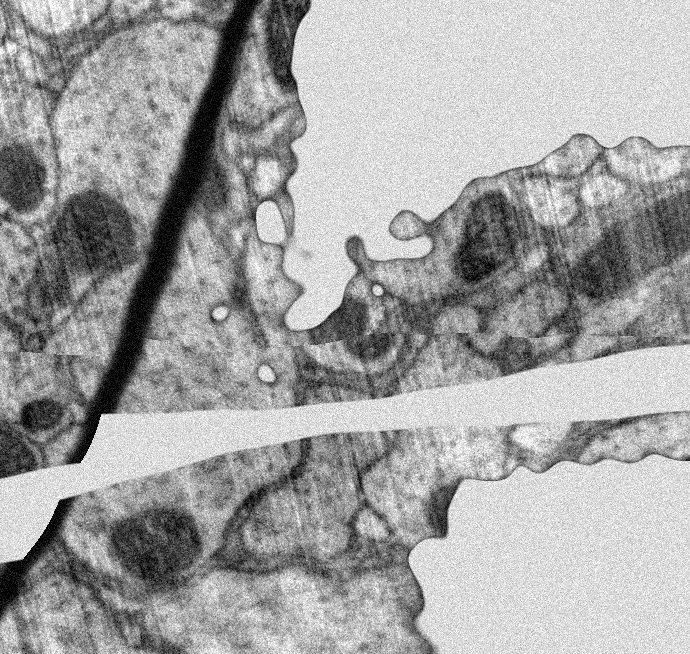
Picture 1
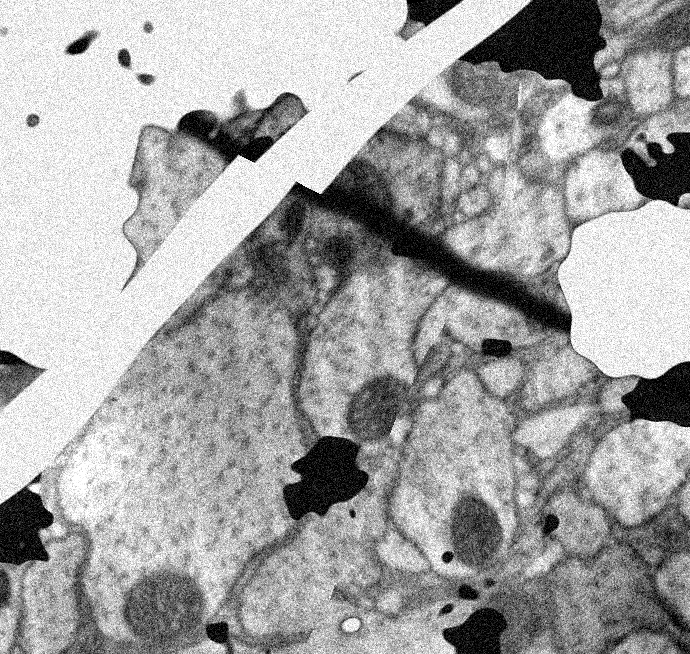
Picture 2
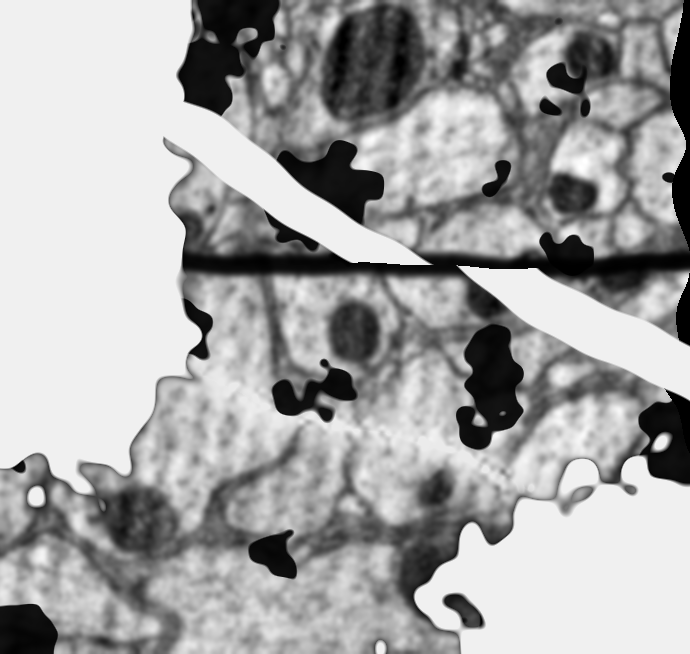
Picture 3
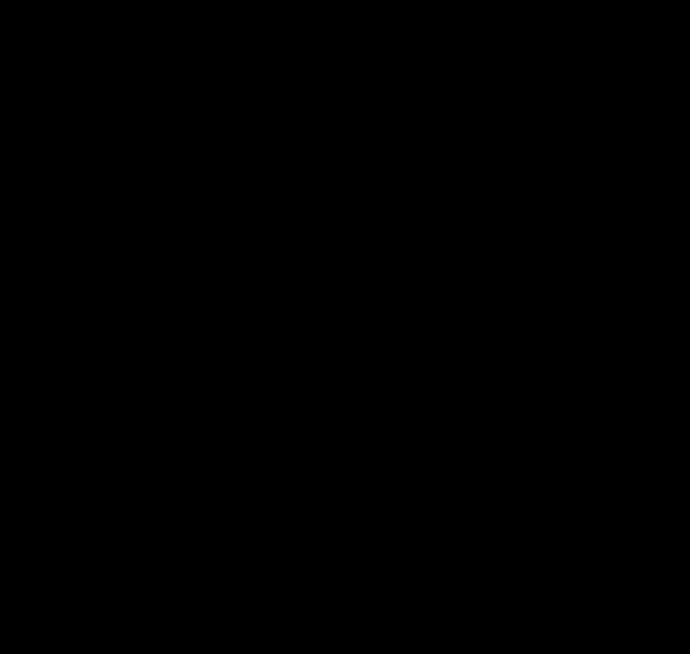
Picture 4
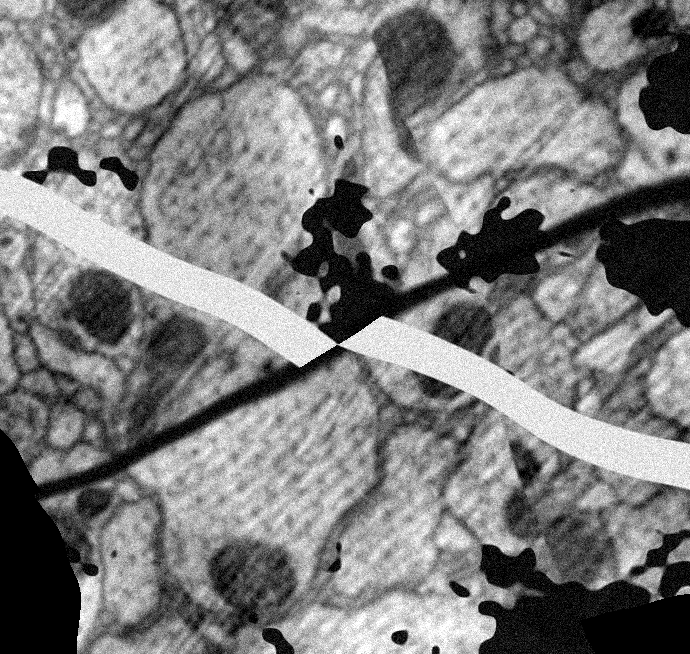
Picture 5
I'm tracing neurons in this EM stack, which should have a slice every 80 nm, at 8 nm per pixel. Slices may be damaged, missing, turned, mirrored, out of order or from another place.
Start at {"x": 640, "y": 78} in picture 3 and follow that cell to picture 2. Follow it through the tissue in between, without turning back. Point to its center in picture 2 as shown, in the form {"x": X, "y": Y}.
{"x": 649, "y": 73}

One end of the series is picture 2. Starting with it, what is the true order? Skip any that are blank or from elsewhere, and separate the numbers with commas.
2, 5, 1, 3

